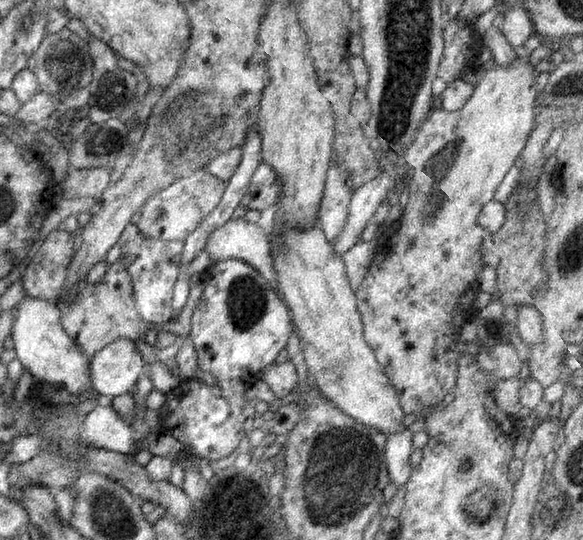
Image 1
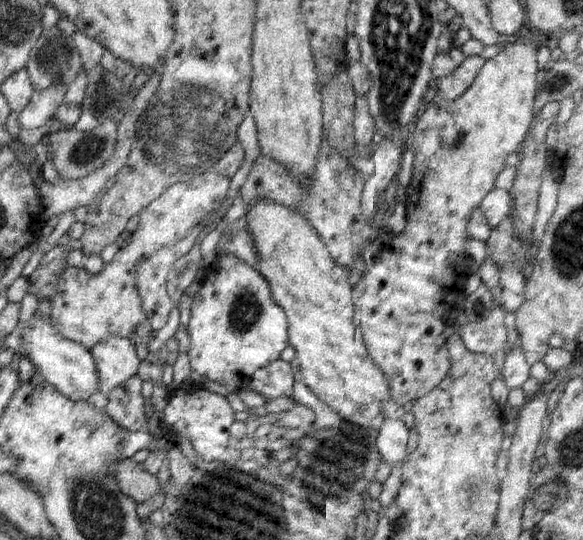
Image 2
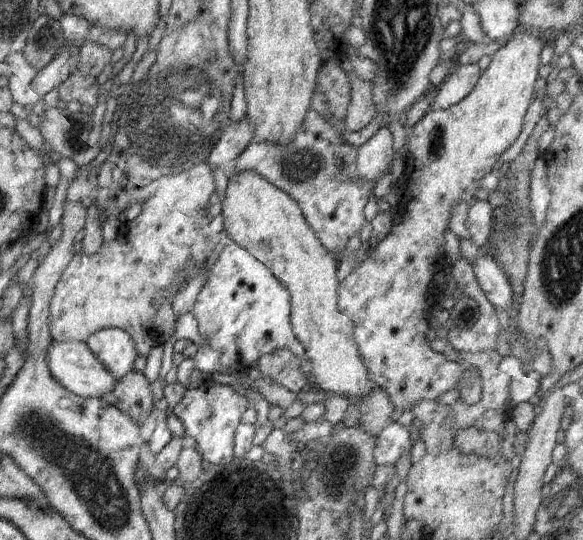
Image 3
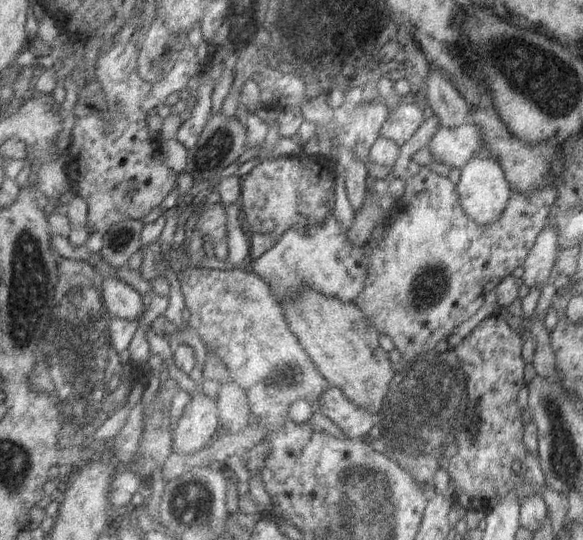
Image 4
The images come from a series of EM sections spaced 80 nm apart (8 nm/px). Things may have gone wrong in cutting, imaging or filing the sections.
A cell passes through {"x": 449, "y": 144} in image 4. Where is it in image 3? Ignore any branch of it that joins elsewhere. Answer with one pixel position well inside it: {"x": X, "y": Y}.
{"x": 71, "y": 363}

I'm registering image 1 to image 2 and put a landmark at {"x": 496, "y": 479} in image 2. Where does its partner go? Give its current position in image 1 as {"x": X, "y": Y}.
{"x": 505, "y": 492}

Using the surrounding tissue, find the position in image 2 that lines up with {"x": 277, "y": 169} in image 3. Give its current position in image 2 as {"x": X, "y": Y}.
{"x": 290, "y": 182}

